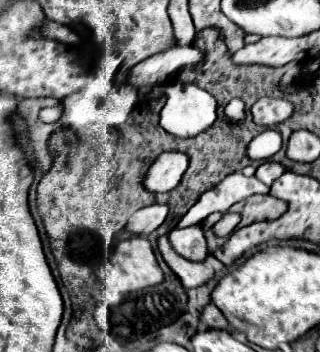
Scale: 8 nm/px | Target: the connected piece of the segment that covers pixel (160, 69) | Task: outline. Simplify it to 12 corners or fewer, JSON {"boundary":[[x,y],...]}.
{"boundary":[[172,46],[136,64],[128,82],[156,86],[202,60],[192,46]]}

